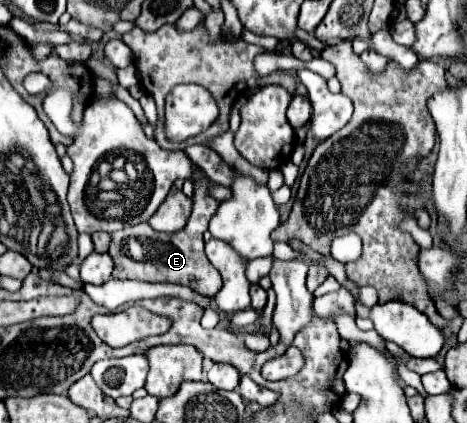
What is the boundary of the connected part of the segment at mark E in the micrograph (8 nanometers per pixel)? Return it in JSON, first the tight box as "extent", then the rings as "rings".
{"extent":[108,182,220,298],"rings":[[[204,182],[194,184],[194,198],[192,200],[194,200],[194,206],[192,206],[192,214],[188,218],[188,224],[178,232],[172,232],[172,234],[156,232],[146,222],[114,232],[112,242],[110,242],[110,250],[108,250],[108,254],[114,260],[112,276],[142,280],[142,282],[182,284],[202,296],[208,296],[208,298],[214,296],[220,290],[220,274],[214,270],[214,266],[210,264],[210,260],[204,254],[202,234],[208,230],[208,222],[220,202],[216,202],[214,198],[208,196]]]}

